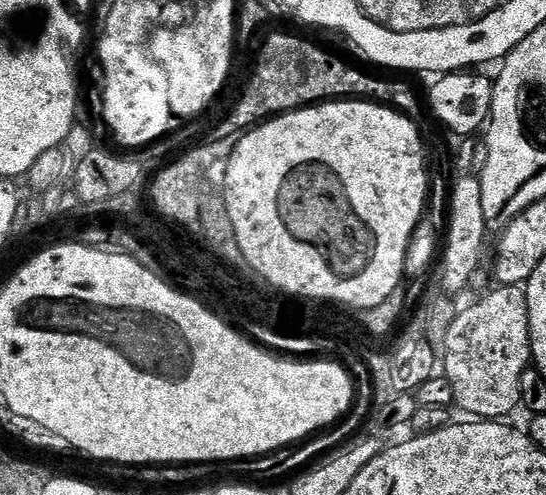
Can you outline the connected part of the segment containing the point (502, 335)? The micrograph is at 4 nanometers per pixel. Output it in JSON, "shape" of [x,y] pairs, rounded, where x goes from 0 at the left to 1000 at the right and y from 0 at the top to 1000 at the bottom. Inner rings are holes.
{"shape":[[[951,574],[903,578],[890,598],[881,598],[861,622],[846,620],[833,651],[819,673],[817,715],[811,721],[815,745],[811,758],[830,790],[830,816],[848,830],[861,832],[861,842],[879,844],[888,853],[910,853],[930,832],[940,832],[954,816],[954,766],[962,745],[971,741],[969,709],[971,634],[965,624],[965,594]]]}

